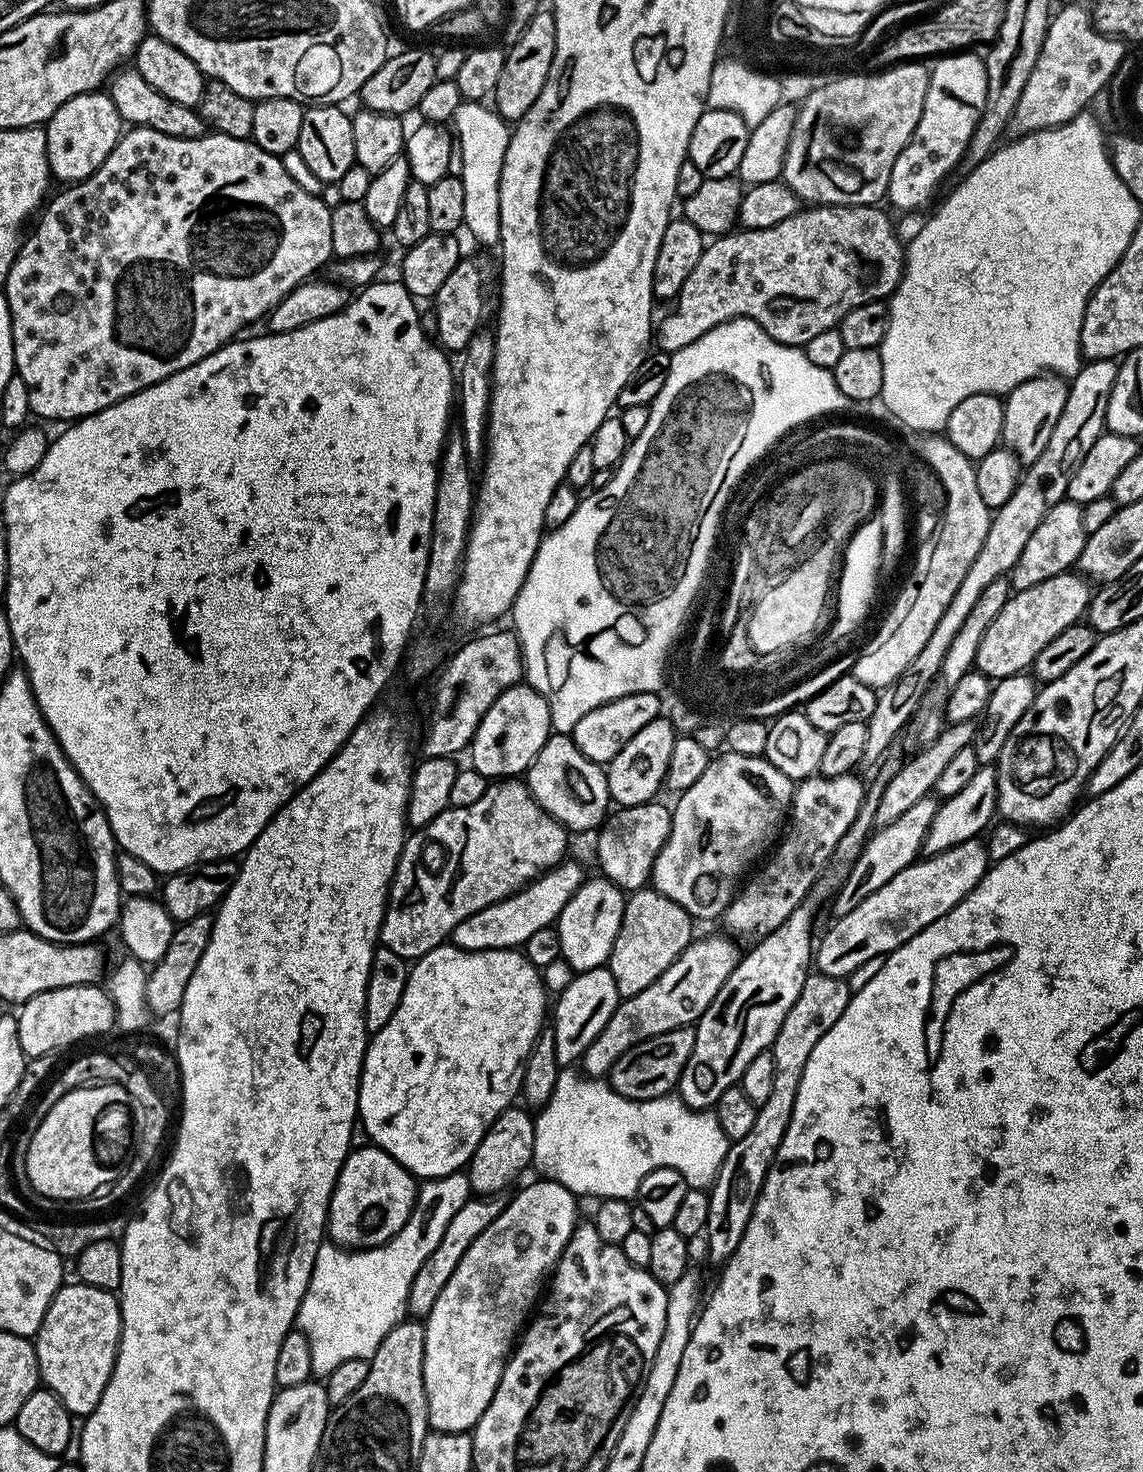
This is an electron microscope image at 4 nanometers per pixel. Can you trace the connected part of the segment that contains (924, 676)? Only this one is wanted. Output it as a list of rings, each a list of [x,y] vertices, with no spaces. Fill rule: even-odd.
[[[1090,360],[1081,367],[1078,375],[1071,377],[1066,406],[1062,406],[1062,418],[1058,418],[1058,426],[1054,426],[1054,434],[1050,434],[1050,442],[1046,442],[1046,450],[1042,450],[1042,454],[1038,454],[1038,458],[1023,469],[1014,494],[1006,498],[1001,508],[992,512],[990,530],[986,530],[986,542],[982,542],[982,550],[978,550],[978,558],[970,562],[970,570],[966,570],[966,578],[962,578],[958,590],[954,590],[954,598],[950,598],[950,606],[946,606],[942,618],[938,618],[930,639],[926,641],[926,646],[922,646],[914,662],[906,666],[904,675],[899,676],[890,686],[879,689],[874,714],[870,714],[866,722],[868,737],[864,755],[865,765],[870,766],[872,763],[875,765],[883,761],[886,753],[895,745],[892,743],[895,742],[896,735],[907,726],[908,719],[916,711],[917,713],[921,711],[920,703],[923,702],[924,695],[927,692],[929,695],[930,689],[937,683],[940,667],[946,658],[946,650],[950,650],[958,630],[962,630],[967,616],[970,615],[970,609],[978,603],[982,590],[986,590],[990,582],[1011,573],[1014,562],[1018,562],[1026,542],[1030,539],[1030,534],[1034,534],[1034,529],[1038,527],[1038,522],[1046,518],[1048,511],[1057,502],[1067,497],[1074,470],[1078,470],[1090,446],[1094,446],[1096,439],[1105,431],[1106,406],[1114,390],[1117,367],[1116,360]]]

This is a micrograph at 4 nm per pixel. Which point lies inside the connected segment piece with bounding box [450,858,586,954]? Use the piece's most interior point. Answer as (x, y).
(510, 922)

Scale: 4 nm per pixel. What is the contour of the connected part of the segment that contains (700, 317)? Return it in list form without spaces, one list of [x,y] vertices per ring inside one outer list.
[[[870,204],[854,205],[852,207],[808,206],[794,213],[792,217],[786,218],[785,221],[770,226],[769,229],[744,228],[743,230],[733,230],[723,236],[715,237],[705,247],[702,258],[698,258],[698,266],[694,266],[694,270],[690,270],[690,278],[686,278],[686,282],[682,282],[680,295],[674,301],[676,309],[661,324],[659,321],[658,331],[654,336],[655,347],[659,351],[671,354],[690,346],[690,342],[702,338],[702,334],[706,334],[714,326],[724,324],[728,320],[742,319],[758,322],[758,326],[762,326],[766,330],[766,334],[773,336],[779,344],[804,346],[816,334],[836,328],[840,319],[850,310],[854,310],[854,306],[862,306],[866,302],[874,302],[875,300],[887,301],[898,286],[898,282],[904,273],[904,253],[906,248],[902,240],[900,244],[899,238],[896,237],[896,228],[892,225],[891,218],[883,212],[882,208]]]

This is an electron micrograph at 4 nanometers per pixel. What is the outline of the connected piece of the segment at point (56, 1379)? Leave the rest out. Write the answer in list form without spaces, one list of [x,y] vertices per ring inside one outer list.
[[[79,1282],[65,1283],[54,1294],[42,1318],[42,1326],[36,1331],[34,1343],[43,1387],[53,1392],[73,1417],[86,1418],[96,1409],[102,1398],[102,1390],[106,1390],[110,1382],[120,1349],[120,1302],[117,1293]]]

